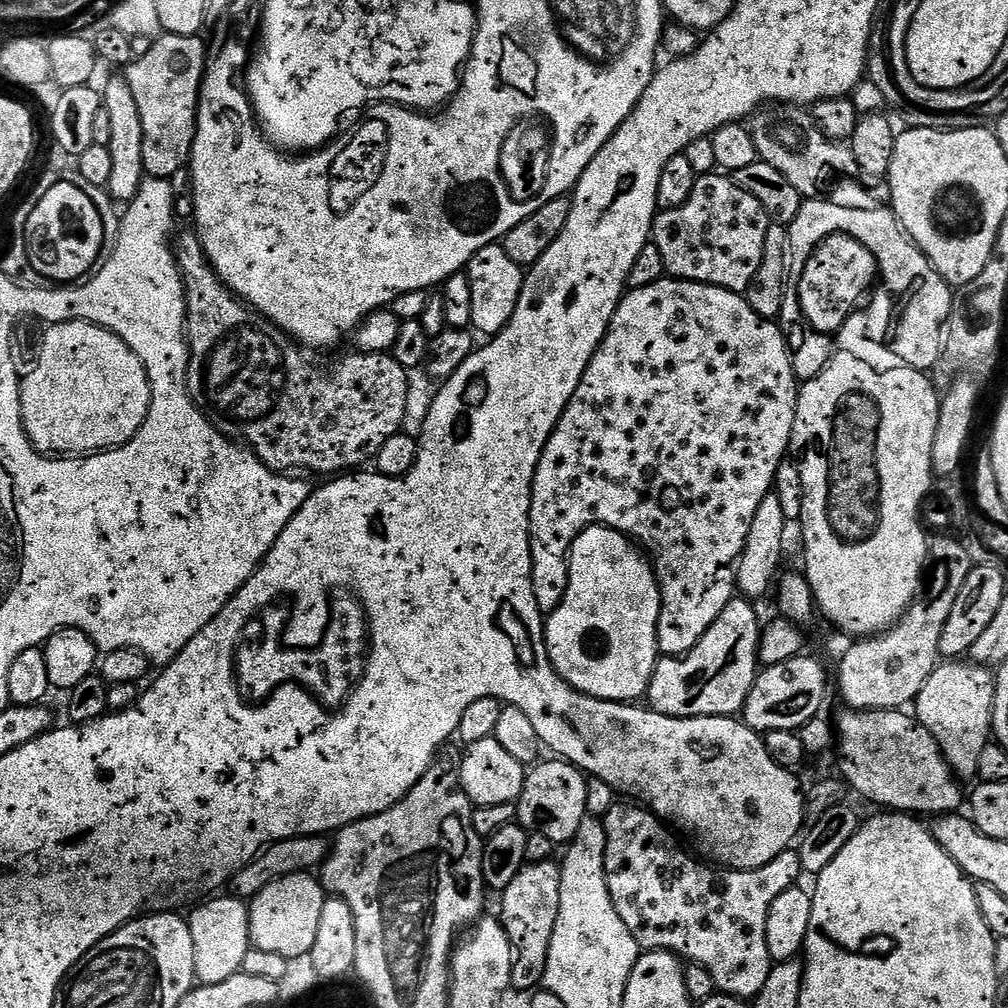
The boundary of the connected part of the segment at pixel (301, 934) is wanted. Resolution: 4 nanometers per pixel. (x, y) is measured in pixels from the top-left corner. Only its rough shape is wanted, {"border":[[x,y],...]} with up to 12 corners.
{"border":[[307,872],[248,904],[251,947],[311,953],[326,899]]}

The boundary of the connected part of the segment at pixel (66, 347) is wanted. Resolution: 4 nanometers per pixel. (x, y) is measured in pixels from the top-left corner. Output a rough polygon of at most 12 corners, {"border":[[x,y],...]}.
{"border":[[54,324],[20,385],[33,448],[121,448],[152,409],[138,354]]}

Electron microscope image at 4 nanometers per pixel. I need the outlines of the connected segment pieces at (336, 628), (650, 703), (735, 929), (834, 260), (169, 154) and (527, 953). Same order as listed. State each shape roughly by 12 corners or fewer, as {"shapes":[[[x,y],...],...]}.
{"shapes":[[[335,601],[317,648],[286,646],[289,609],[242,630],[236,684],[263,702],[298,684],[348,703],[368,663],[368,615]],[[734,598],[685,656],[657,659],[647,707],[743,713],[762,620]],[[604,815],[606,886],[641,949],[755,998],[799,851],[717,870],[664,821]],[[857,239],[818,245],[796,287],[804,319],[836,328],[877,278]],[[161,35],[123,69],[148,176],[189,167],[205,37]],[[525,863],[499,897],[513,989],[543,981],[560,865]]]}

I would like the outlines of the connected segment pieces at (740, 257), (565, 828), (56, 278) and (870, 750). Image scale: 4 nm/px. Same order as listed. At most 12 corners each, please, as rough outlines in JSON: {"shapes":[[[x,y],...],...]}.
{"shapes":[[[697,176],[652,221],[669,277],[747,293],[766,246],[762,202]],[[559,758],[537,763],[516,820],[564,846],[586,810],[585,773]],[[57,182],[26,222],[28,257],[48,282],[100,260],[100,208]],[[915,715],[835,717],[839,775],[896,814],[955,813],[960,788]]]}

